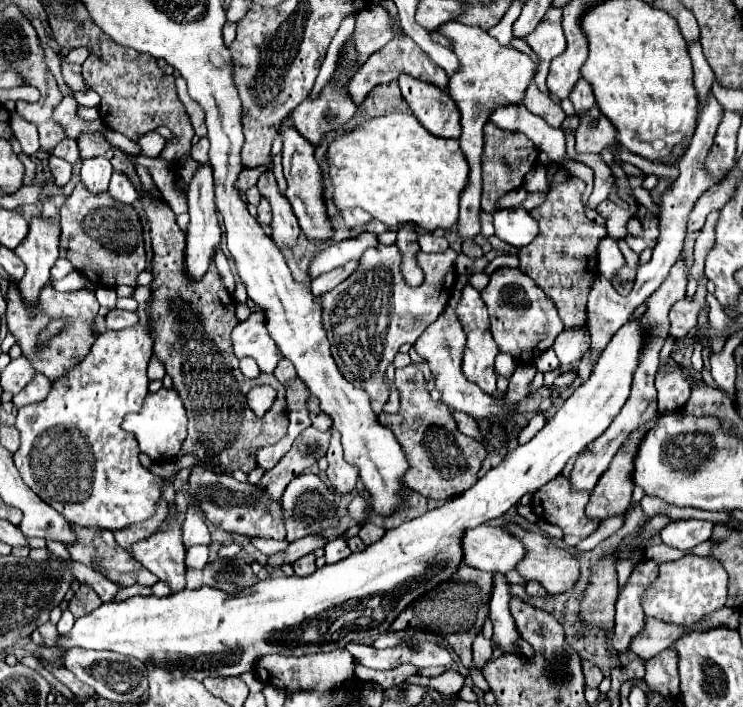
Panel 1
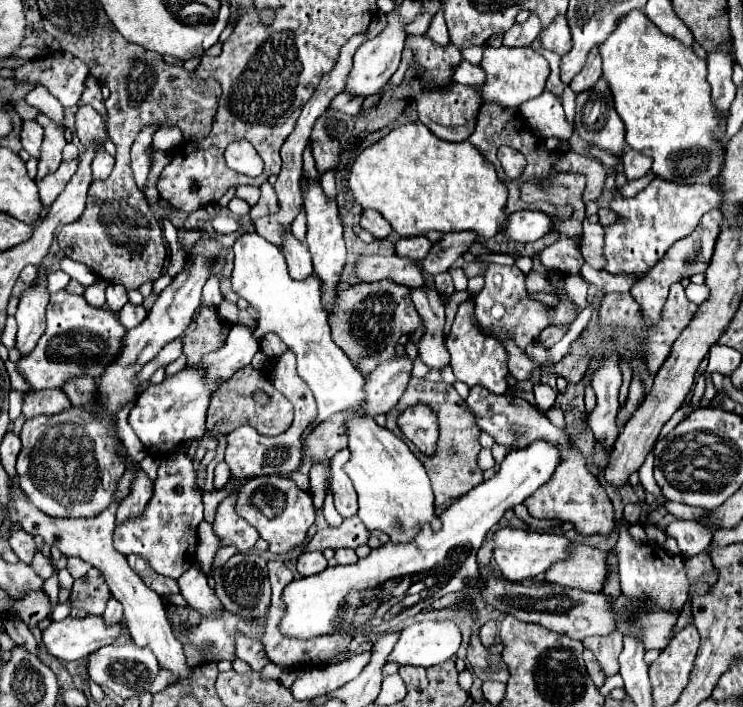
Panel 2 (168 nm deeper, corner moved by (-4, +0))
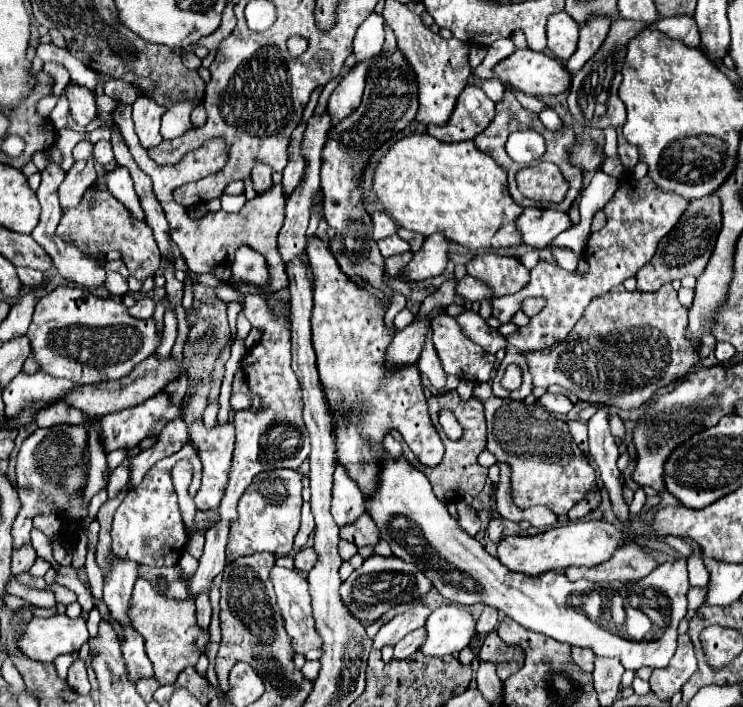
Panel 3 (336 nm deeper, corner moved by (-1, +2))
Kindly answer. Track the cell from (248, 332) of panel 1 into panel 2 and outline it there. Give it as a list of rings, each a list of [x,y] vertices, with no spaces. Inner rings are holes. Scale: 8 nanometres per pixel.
[[[232,325],[230,335],[222,349],[212,351],[210,355],[204,355],[200,363],[186,365],[182,371],[178,371],[172,377],[164,377],[162,383],[150,385],[140,397],[138,405],[128,415],[128,423],[142,441],[142,445],[158,457],[170,455],[170,451],[184,443],[200,439],[206,431],[206,409],[210,405],[210,395],[226,381],[230,379],[238,369],[244,365],[250,365],[254,353],[260,349],[258,339],[254,339],[252,329],[244,325]]]

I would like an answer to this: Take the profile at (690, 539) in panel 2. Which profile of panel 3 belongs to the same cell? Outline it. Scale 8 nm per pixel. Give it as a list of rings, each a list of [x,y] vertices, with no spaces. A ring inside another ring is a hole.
[[[683,537],[683,541],[691,547],[691,557],[687,559],[687,565],[689,565],[689,581],[691,581],[691,585],[695,585],[695,587],[703,587],[703,585],[709,583],[709,571],[705,569],[703,561],[701,561],[701,549],[699,549],[699,545],[697,545],[693,539],[689,539],[689,537]]]

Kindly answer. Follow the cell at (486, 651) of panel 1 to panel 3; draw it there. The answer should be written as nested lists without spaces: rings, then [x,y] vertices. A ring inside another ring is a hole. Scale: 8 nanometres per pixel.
[[[485,607],[483,613],[481,613],[481,617],[479,617],[479,621],[477,621],[477,633],[481,637],[485,637],[487,633],[491,633],[491,631],[497,629],[497,623],[499,623],[497,621],[497,611],[491,609],[491,607]]]

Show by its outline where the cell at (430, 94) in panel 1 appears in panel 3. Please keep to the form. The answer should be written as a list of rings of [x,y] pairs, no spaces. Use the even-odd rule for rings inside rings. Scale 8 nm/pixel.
[[[471,85],[463,89],[457,99],[455,111],[445,125],[427,125],[427,133],[445,143],[467,141],[479,135],[493,119],[495,103],[481,91]]]

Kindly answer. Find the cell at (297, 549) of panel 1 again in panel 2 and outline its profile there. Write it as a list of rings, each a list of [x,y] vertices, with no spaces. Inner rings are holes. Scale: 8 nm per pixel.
[[[358,517],[344,519],[340,527],[326,527],[318,531],[312,541],[302,551],[324,551],[324,549],[340,549],[340,547],[360,547],[366,545],[370,537],[370,531],[364,527],[364,523]]]

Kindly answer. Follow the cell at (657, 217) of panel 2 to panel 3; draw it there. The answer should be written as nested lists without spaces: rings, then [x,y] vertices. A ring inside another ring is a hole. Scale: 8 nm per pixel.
[[[649,177],[623,179],[621,187],[615,191],[611,201],[603,207],[603,213],[607,215],[607,225],[601,231],[591,233],[587,239],[583,257],[587,257],[591,267],[585,275],[565,271],[555,263],[539,261],[537,267],[531,269],[531,281],[525,289],[521,289],[519,293],[513,293],[511,297],[499,297],[499,301],[495,301],[495,305],[493,305],[493,317],[497,317],[501,323],[511,321],[511,317],[521,309],[523,299],[527,299],[527,297],[543,297],[547,301],[547,305],[541,313],[531,317],[531,323],[527,327],[521,327],[519,333],[507,337],[507,343],[511,345],[511,349],[507,349],[507,355],[501,361],[501,367],[497,369],[497,375],[493,379],[493,393],[503,399],[511,397],[511,399],[523,401],[531,393],[533,383],[531,383],[531,375],[527,373],[527,365],[521,355],[527,351],[547,349],[547,347],[563,341],[569,335],[569,331],[575,327],[575,323],[581,319],[583,309],[589,305],[591,299],[605,295],[611,287],[621,285],[629,277],[635,277],[635,273],[647,261],[651,261],[659,239],[663,239],[677,225],[677,221],[685,213],[687,205],[689,205],[689,199],[679,197],[677,193],[661,191]],[[511,363],[519,365],[523,371],[523,383],[515,391],[501,387],[505,367]]]

